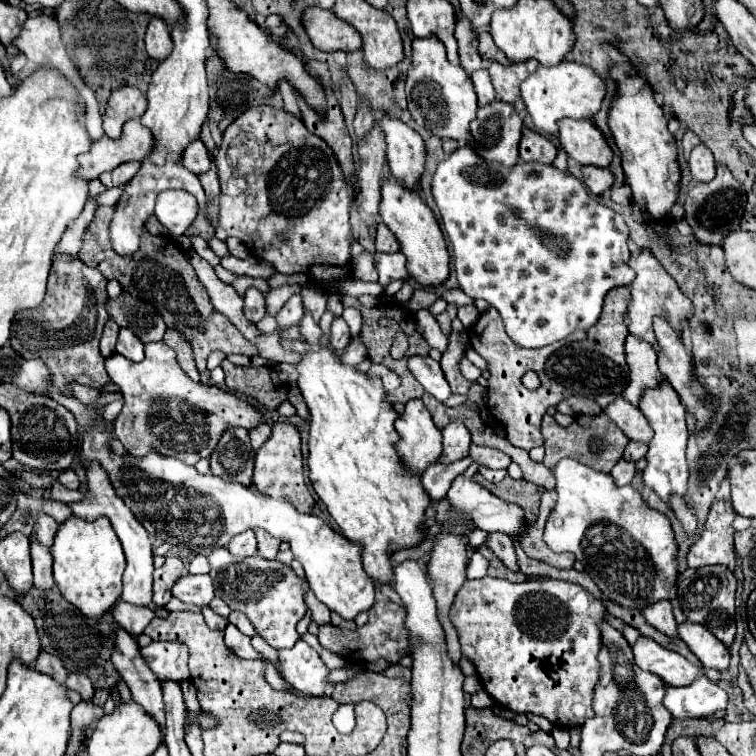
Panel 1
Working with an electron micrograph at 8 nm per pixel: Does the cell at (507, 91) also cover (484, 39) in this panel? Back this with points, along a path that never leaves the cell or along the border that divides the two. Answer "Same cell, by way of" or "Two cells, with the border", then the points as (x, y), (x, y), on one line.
Two cells, with the border (486, 64), (491, 61), (497, 61), (497, 63), (502, 63), (503, 65), (510, 65), (510, 62)

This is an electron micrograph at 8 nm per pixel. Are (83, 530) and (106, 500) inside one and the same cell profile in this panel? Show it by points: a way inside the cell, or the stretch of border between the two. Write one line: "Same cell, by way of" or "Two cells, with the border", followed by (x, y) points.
Two cells, with the border (72, 516), (80, 517), (85, 519), (85, 521), (94, 521), (100, 516), (109, 518), (126, 557), (126, 567), (122, 578), (123, 590), (120, 600)

